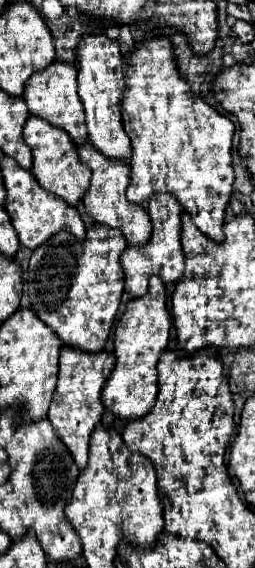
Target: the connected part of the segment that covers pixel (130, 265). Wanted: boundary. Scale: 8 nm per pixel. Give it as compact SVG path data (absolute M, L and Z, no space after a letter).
M156 194L150 204L148 204L148 214L152 220L152 238L148 240L148 244L136 248L136 246L128 246L120 258L122 268L124 268L124 286L126 292L132 298L140 298L148 292L148 280L150 276L160 276L166 284L176 284L182 274L184 274L184 252L182 252L182 244L180 244L180 218L182 218L182 208L178 206L176 198L170 194Z

